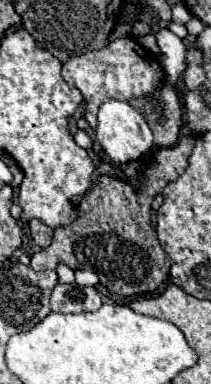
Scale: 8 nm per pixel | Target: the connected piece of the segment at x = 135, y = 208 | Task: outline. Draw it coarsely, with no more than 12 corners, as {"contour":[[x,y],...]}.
{"contour":[[195,137],[141,177],[101,175],[35,253],[35,271],[91,269],[123,297],[169,281],[151,203],[187,169]]}

